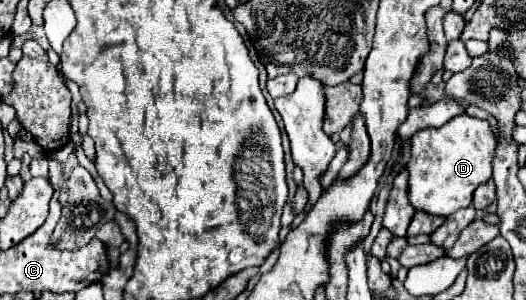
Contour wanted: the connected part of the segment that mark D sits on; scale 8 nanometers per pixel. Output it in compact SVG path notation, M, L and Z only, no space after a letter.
M458 115L442 127L428 127L412 135L410 171L410 201L418 211L432 215L452 215L472 203L472 193L478 185L492 179L492 153L496 135L488 121Z

